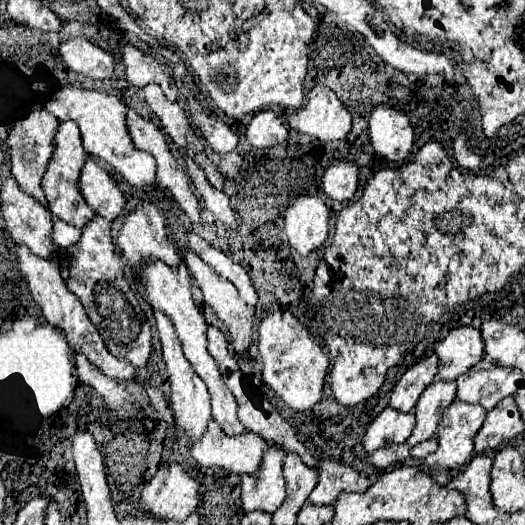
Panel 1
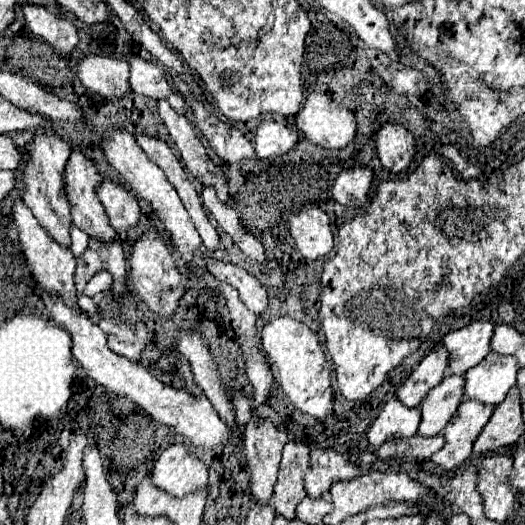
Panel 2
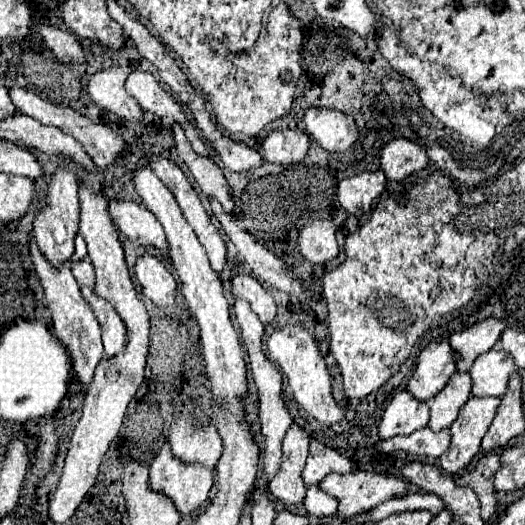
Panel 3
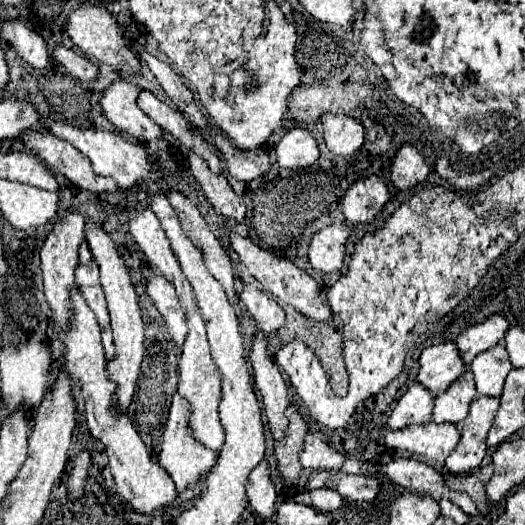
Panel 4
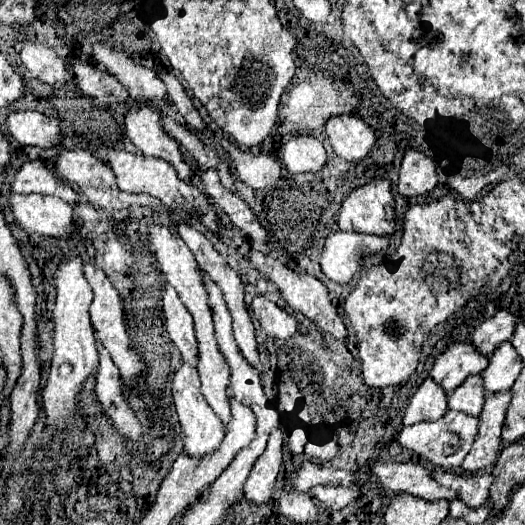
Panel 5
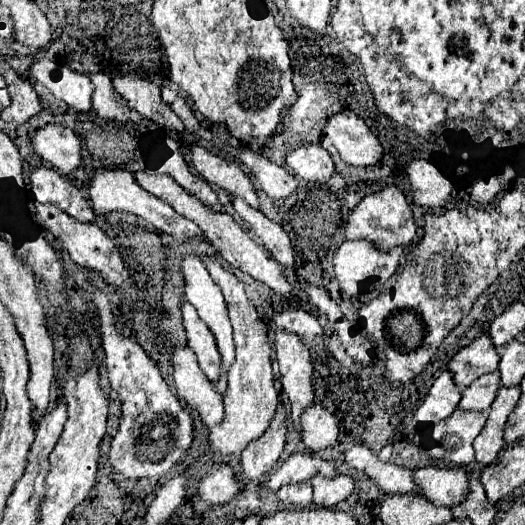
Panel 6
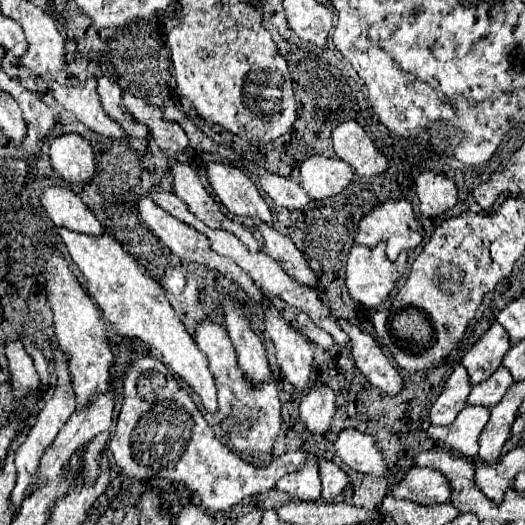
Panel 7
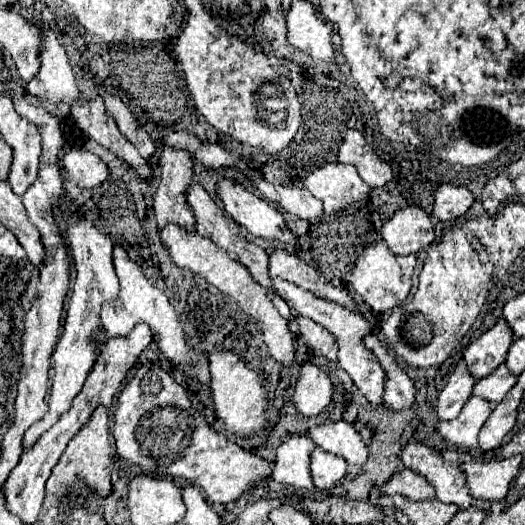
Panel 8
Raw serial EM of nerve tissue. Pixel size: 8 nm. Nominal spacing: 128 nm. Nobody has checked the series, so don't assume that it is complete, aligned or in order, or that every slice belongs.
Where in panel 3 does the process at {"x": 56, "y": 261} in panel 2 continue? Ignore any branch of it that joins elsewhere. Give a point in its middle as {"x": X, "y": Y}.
{"x": 74, "y": 322}

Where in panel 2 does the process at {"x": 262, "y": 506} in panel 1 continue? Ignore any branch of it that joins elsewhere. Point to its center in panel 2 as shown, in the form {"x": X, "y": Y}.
{"x": 264, "y": 441}

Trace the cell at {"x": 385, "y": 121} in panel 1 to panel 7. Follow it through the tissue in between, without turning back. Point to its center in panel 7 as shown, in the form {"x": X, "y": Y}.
{"x": 437, "y": 193}

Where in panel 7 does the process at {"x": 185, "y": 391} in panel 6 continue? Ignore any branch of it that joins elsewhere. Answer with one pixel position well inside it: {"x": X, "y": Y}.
{"x": 136, "y": 306}

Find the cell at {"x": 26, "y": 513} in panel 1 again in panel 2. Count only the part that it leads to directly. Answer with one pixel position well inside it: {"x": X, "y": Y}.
{"x": 45, "y": 521}

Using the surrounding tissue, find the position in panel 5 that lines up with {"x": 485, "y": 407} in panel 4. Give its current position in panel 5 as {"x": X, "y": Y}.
{"x": 485, "y": 407}

